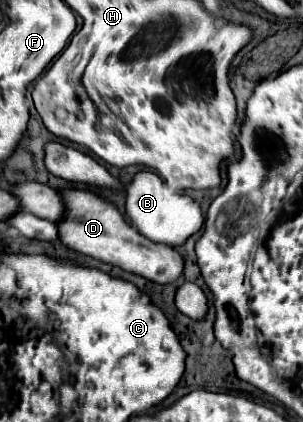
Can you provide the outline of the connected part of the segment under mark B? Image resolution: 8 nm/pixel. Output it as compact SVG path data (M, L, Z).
M141 171L127 187L127 217L137 227L141 235L153 243L165 243L179 247L191 235L195 235L203 225L203 215L199 205L185 193L171 191L165 181L153 171Z

